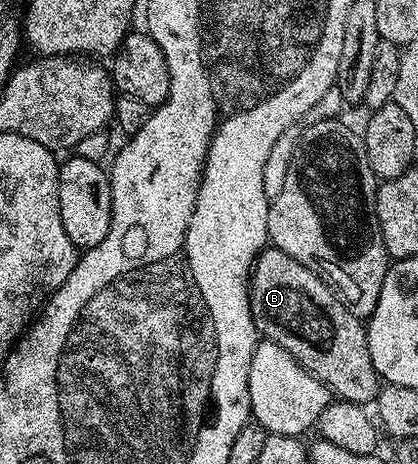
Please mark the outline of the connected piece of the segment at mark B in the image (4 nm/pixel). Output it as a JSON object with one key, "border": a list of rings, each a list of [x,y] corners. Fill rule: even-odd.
{"border":[[[262,249],[249,274],[249,310],[258,334],[264,340],[279,343],[279,347],[287,350],[307,372],[318,377],[329,388],[330,394],[343,401],[354,401],[357,405],[368,406],[376,402],[383,382],[371,363],[371,351],[367,347],[366,326],[362,318],[347,311],[347,307],[343,307],[341,300],[328,289],[323,279],[303,267],[303,263],[299,263],[282,249]]]}

